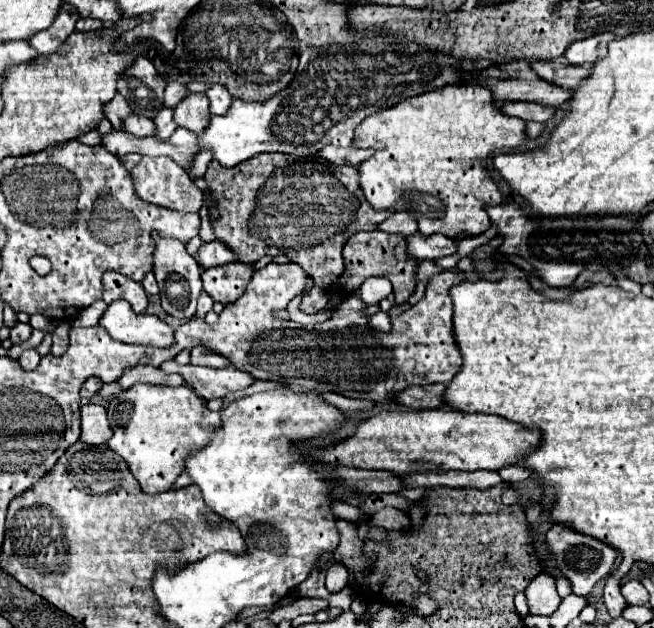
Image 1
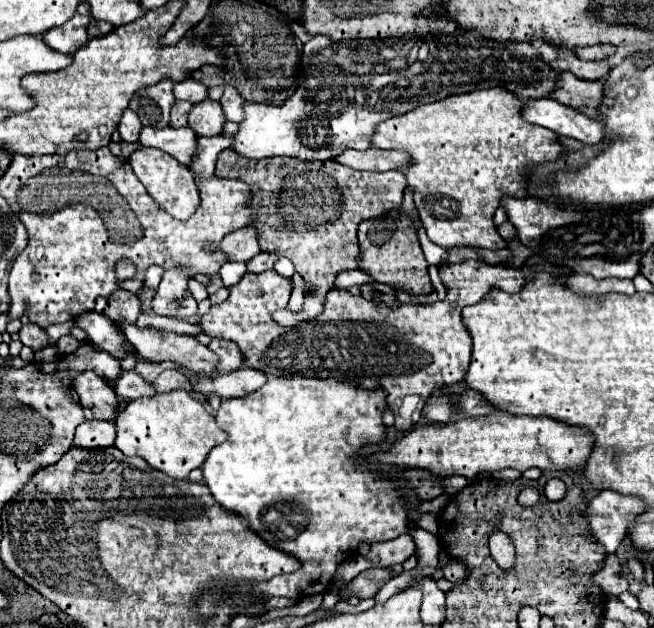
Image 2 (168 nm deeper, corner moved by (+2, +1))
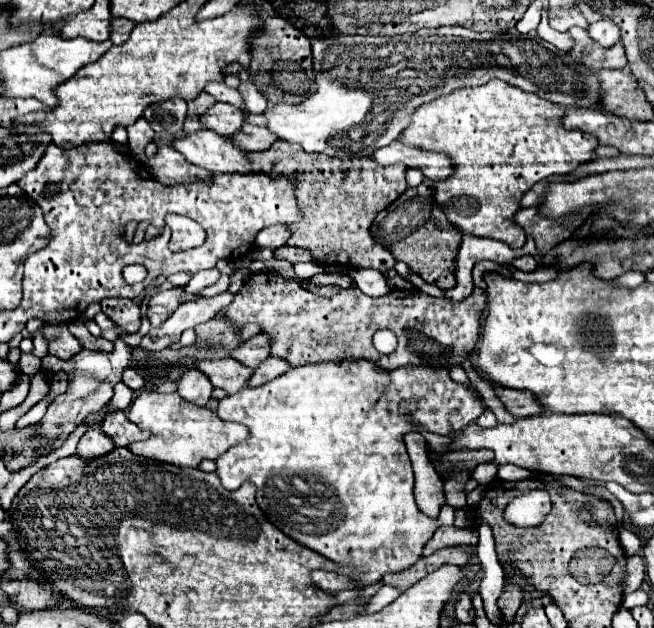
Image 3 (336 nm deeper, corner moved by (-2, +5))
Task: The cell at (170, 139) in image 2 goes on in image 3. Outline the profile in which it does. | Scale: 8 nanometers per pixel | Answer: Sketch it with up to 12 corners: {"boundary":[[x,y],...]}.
{"boundary":[[207,129],[173,147],[213,173],[253,173],[247,151]]}

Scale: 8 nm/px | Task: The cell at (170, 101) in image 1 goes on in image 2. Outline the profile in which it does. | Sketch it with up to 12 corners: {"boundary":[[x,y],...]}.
{"boundary":[[193,79],[175,83],[177,99],[191,103],[207,99],[207,87]]}

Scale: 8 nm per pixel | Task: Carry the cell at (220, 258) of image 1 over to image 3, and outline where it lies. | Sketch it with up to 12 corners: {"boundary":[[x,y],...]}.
{"boundary":[[287,225],[257,233],[255,245],[279,249],[289,237]]}

